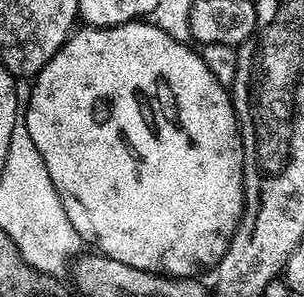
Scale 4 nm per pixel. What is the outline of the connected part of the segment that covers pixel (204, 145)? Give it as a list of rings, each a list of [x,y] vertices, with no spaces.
[[[141,25],[116,34],[100,33],[84,38],[88,39],[81,43],[73,42],[59,53],[54,53],[54,57],[50,57],[47,65],[35,75],[31,84],[32,96],[28,101],[26,99],[26,110],[22,115],[22,126],[30,133],[30,141],[38,145],[42,161],[46,161],[50,181],[54,181],[54,189],[58,189],[66,217],[70,217],[70,225],[74,225],[85,244],[93,243],[99,254],[122,261],[122,265],[134,265],[134,269],[196,277],[207,267],[208,270],[215,268],[226,253],[240,223],[240,214],[244,212],[244,142],[229,88],[222,86],[218,77],[206,69],[206,61],[202,61],[195,42],[176,40],[156,26]]]

